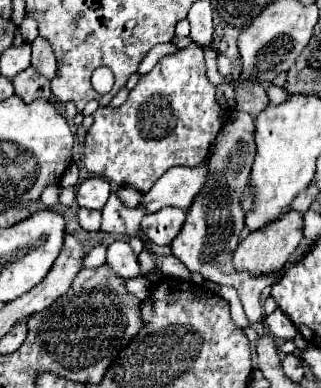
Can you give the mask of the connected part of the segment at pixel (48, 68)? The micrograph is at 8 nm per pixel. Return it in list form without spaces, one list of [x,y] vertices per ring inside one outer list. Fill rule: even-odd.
[[[36,37],[30,45],[32,45],[32,67],[40,71],[40,75],[50,79],[56,73],[56,57],[52,53],[52,47],[42,37]]]

